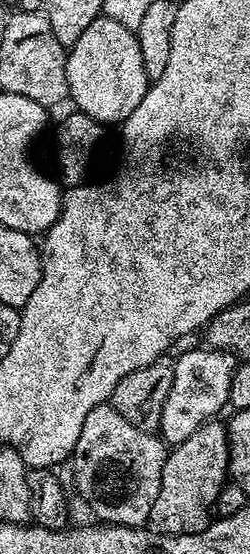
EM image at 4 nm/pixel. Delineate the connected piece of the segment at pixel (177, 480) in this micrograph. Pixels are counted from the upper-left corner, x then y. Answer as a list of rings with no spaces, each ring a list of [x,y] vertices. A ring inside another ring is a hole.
[[[211,421],[205,423],[192,437],[177,444],[167,454],[164,461],[164,473],[160,477],[160,493],[156,493],[156,501],[152,505],[149,519],[162,521],[160,529],[174,529],[178,519],[172,519],[172,515],[178,517],[176,511],[182,511],[182,501],[212,501],[217,504],[220,499],[222,486],[228,483],[230,469],[230,440],[228,427],[225,422]],[[168,521],[168,523],[164,523]]]

